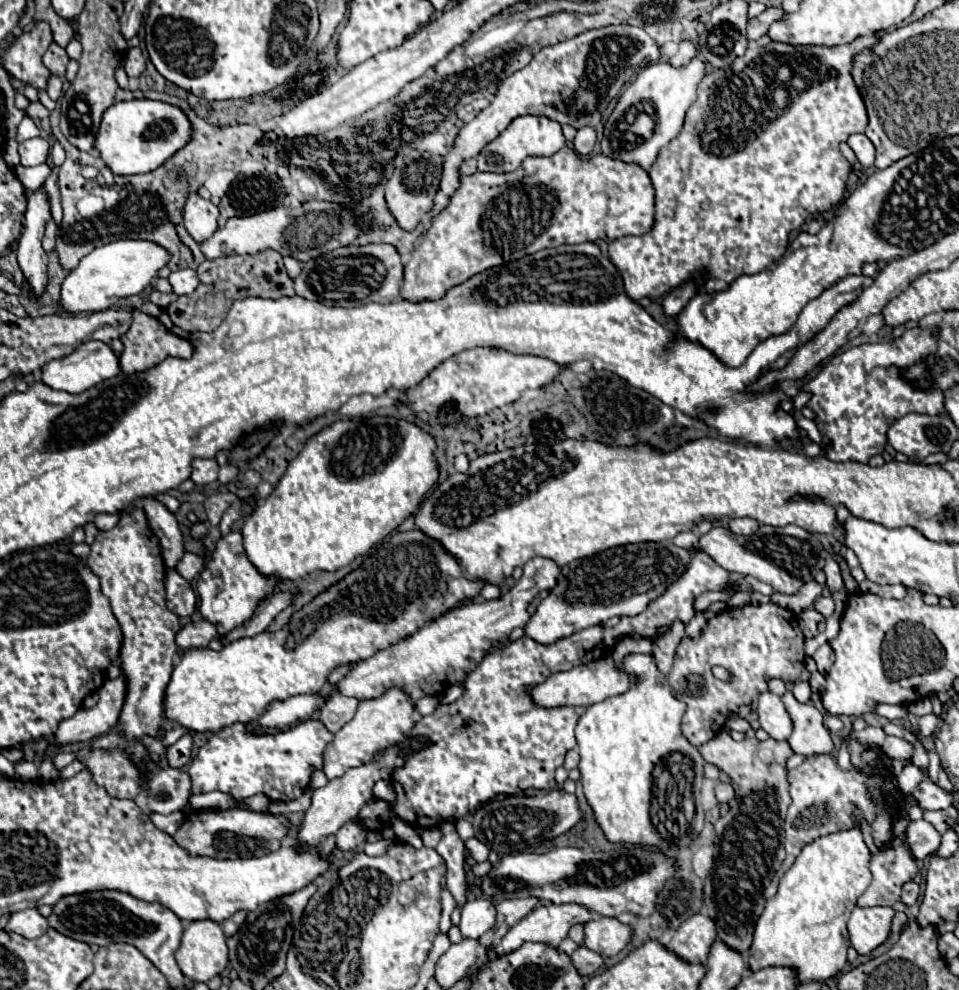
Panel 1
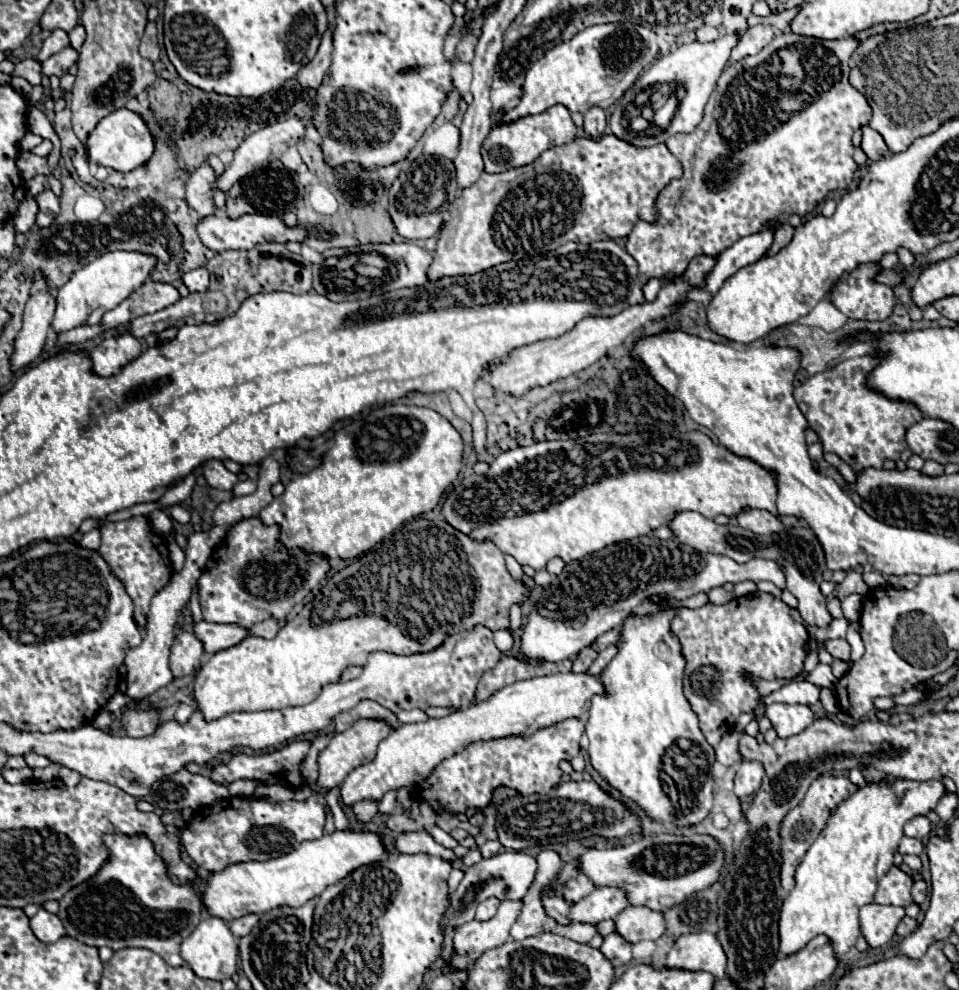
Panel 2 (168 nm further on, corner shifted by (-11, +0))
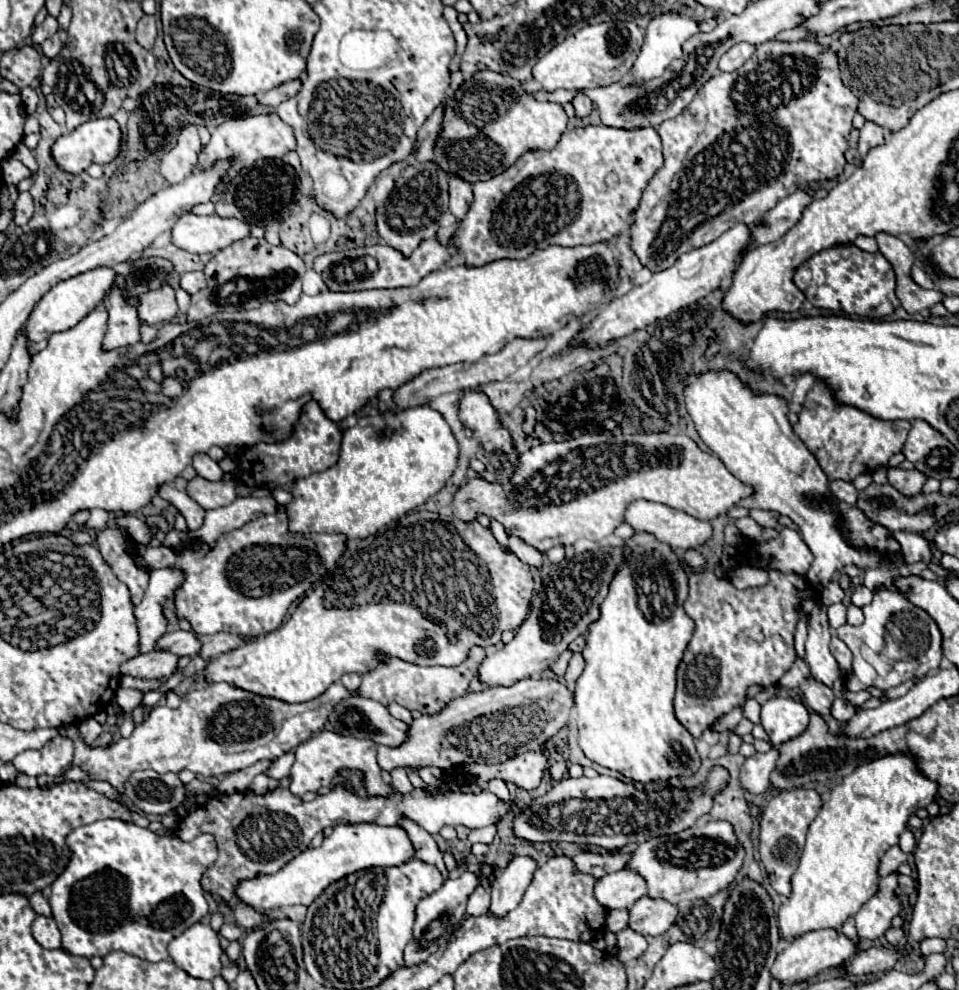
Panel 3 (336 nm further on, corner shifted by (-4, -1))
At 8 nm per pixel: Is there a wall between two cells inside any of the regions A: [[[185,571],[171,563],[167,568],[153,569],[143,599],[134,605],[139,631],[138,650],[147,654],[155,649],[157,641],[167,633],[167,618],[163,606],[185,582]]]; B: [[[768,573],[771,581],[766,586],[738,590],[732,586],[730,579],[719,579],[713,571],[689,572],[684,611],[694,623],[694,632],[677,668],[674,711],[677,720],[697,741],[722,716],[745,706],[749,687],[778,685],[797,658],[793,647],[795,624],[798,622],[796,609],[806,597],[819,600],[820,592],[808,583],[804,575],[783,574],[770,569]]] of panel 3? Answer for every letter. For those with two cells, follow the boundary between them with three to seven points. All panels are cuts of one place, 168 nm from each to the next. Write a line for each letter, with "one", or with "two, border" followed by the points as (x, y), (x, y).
A: one
B: one

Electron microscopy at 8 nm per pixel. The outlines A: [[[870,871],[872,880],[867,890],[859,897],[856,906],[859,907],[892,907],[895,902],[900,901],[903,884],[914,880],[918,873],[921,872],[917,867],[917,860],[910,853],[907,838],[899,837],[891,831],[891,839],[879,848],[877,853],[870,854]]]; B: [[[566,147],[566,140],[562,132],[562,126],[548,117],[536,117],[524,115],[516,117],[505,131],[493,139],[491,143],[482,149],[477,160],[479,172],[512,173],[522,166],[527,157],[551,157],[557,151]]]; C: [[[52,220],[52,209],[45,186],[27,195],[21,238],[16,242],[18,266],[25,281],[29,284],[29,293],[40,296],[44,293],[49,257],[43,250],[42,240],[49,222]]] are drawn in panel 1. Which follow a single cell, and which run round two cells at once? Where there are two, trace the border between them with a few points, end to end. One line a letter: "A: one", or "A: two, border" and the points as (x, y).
A: one
B: one
C: one

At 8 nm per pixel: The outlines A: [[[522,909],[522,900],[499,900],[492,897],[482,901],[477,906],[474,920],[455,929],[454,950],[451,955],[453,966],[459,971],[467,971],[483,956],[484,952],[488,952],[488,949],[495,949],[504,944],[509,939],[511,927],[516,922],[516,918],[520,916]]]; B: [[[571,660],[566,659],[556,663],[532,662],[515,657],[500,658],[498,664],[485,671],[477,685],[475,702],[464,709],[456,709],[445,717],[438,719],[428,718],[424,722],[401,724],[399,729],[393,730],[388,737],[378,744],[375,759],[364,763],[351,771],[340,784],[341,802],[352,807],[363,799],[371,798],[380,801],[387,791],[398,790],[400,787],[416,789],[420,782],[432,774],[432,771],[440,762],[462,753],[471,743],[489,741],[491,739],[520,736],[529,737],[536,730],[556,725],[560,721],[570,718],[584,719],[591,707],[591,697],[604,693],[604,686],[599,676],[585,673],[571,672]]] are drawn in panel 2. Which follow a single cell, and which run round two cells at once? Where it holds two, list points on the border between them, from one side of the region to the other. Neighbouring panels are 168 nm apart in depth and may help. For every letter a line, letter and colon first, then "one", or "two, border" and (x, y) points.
A: two, border (500, 900), (491, 917), (485, 920), (474, 920)
B: two, border (570, 672), (560, 671), (515, 680), (498, 688), (487, 699), (475, 702)

